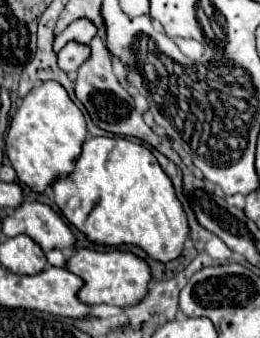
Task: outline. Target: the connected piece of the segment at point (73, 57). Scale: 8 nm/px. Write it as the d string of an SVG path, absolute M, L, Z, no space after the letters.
M68 42L68 44L58 52L58 66L60 66L64 72L78 70L88 58L90 58L90 46L88 46L88 44Z

